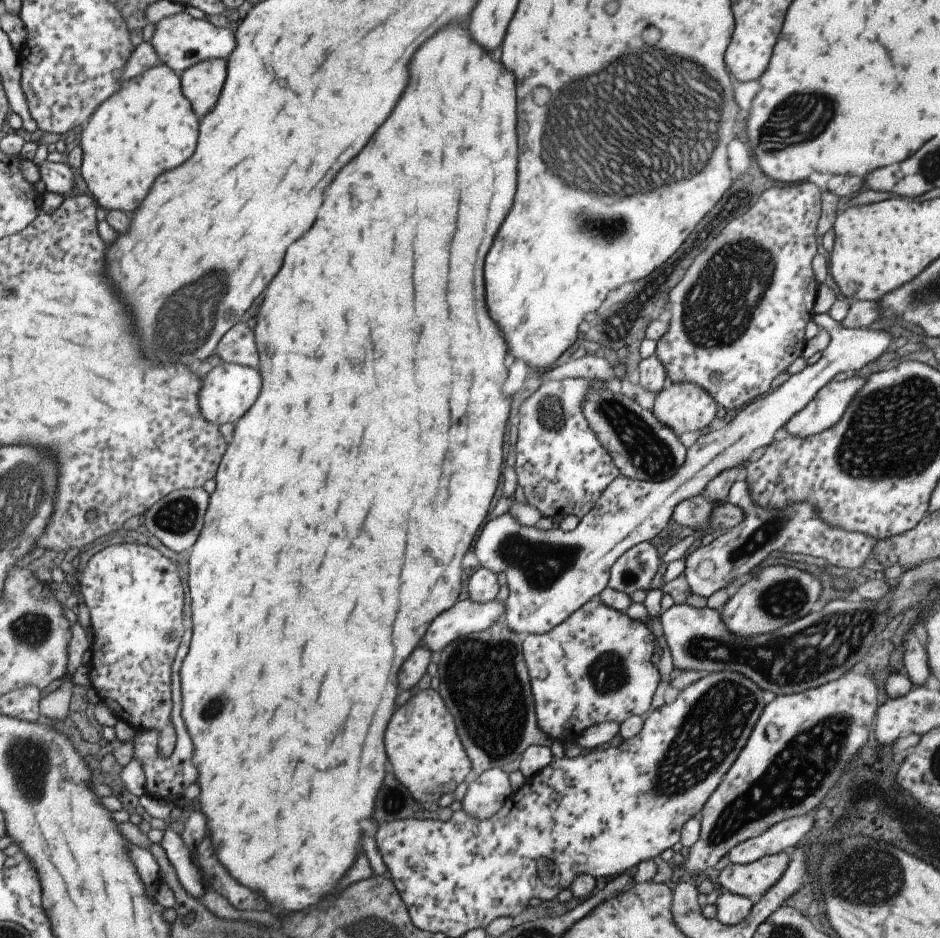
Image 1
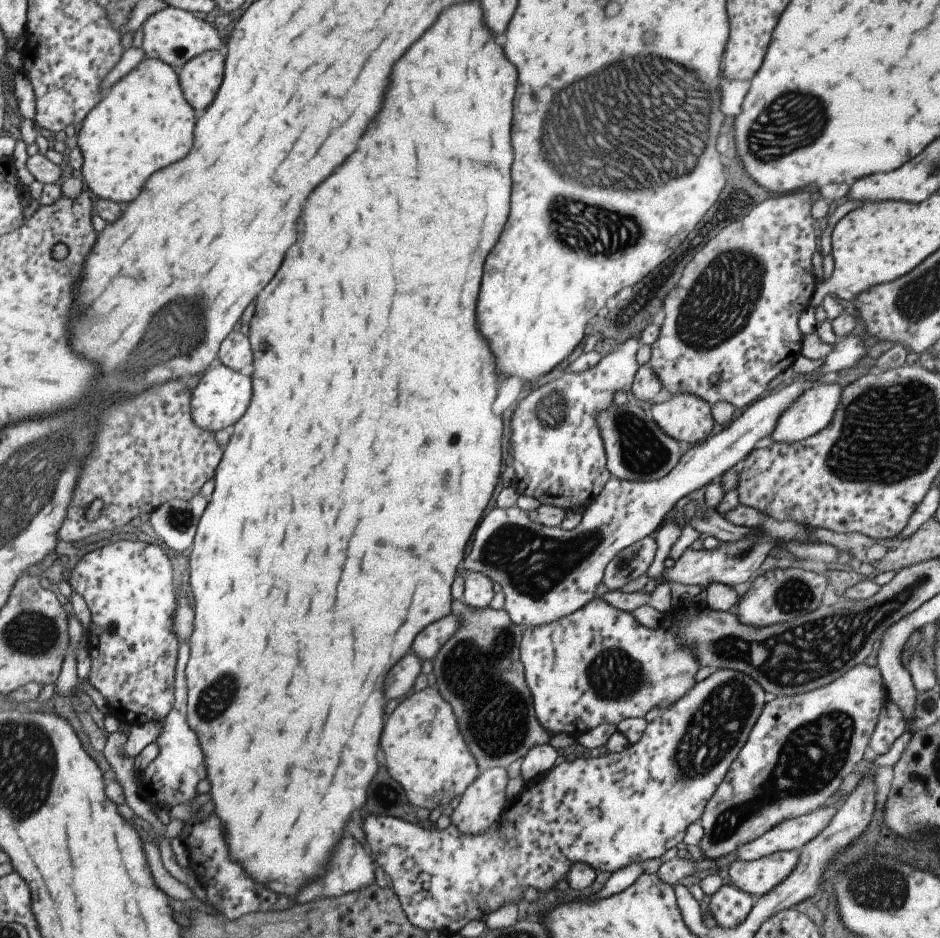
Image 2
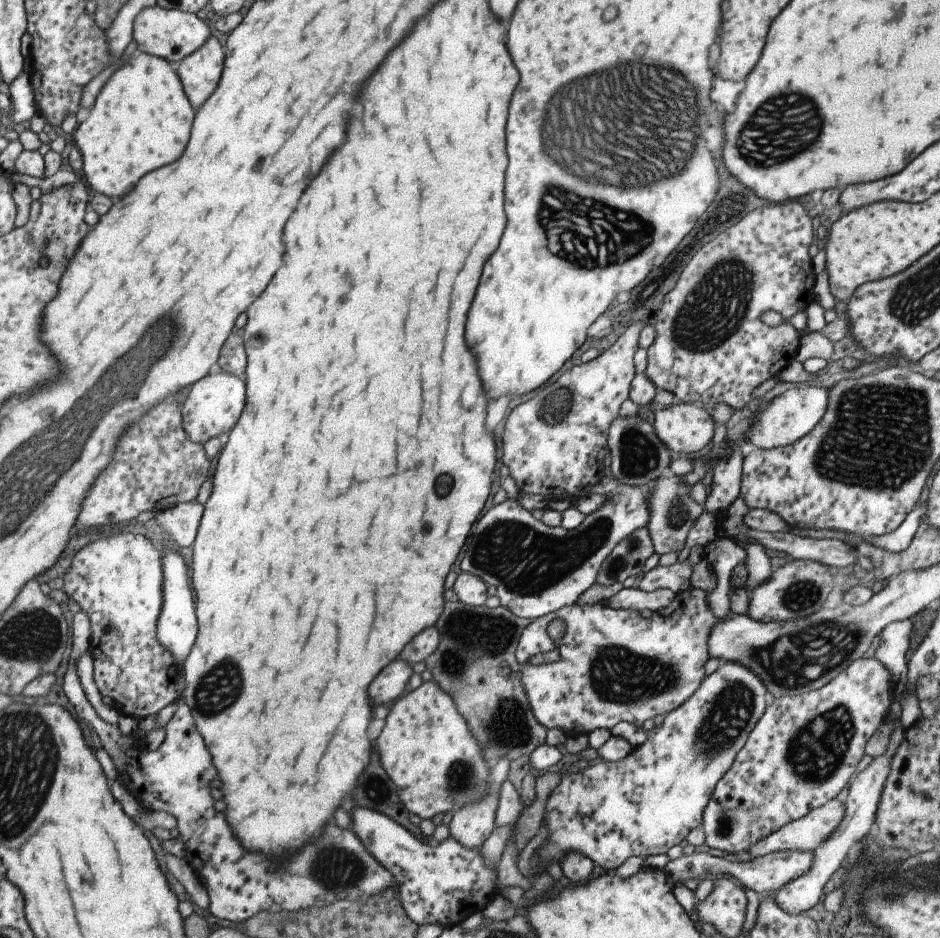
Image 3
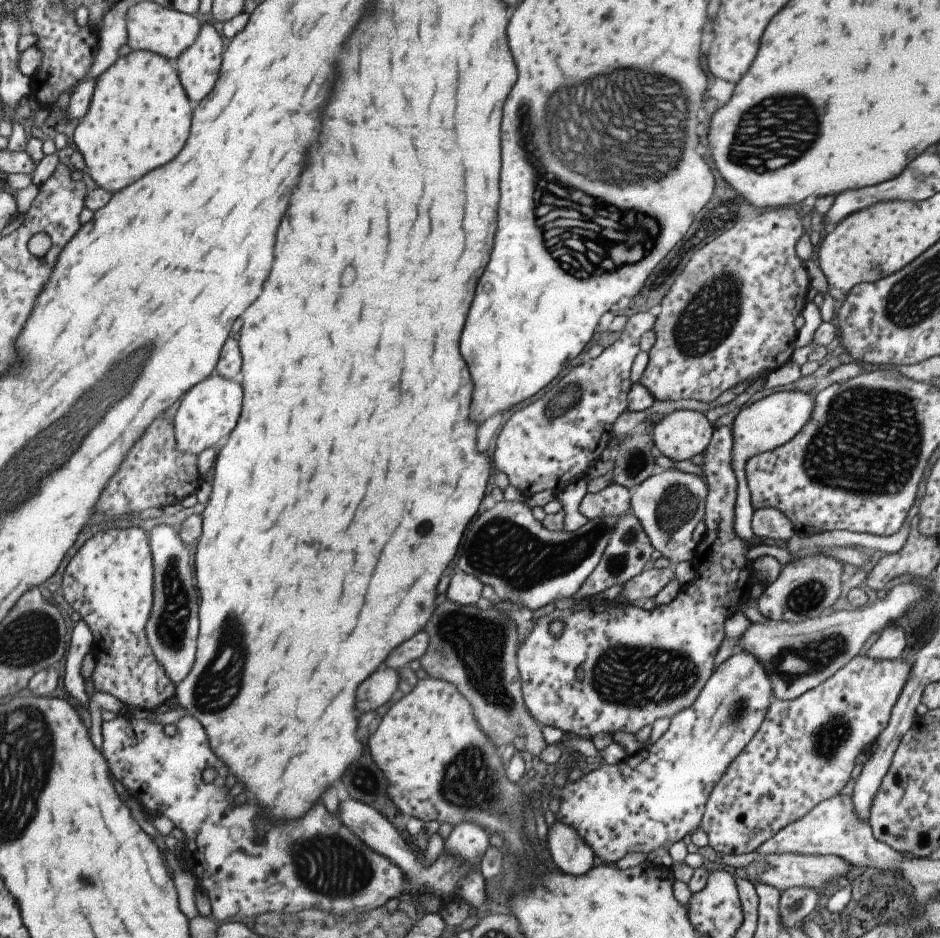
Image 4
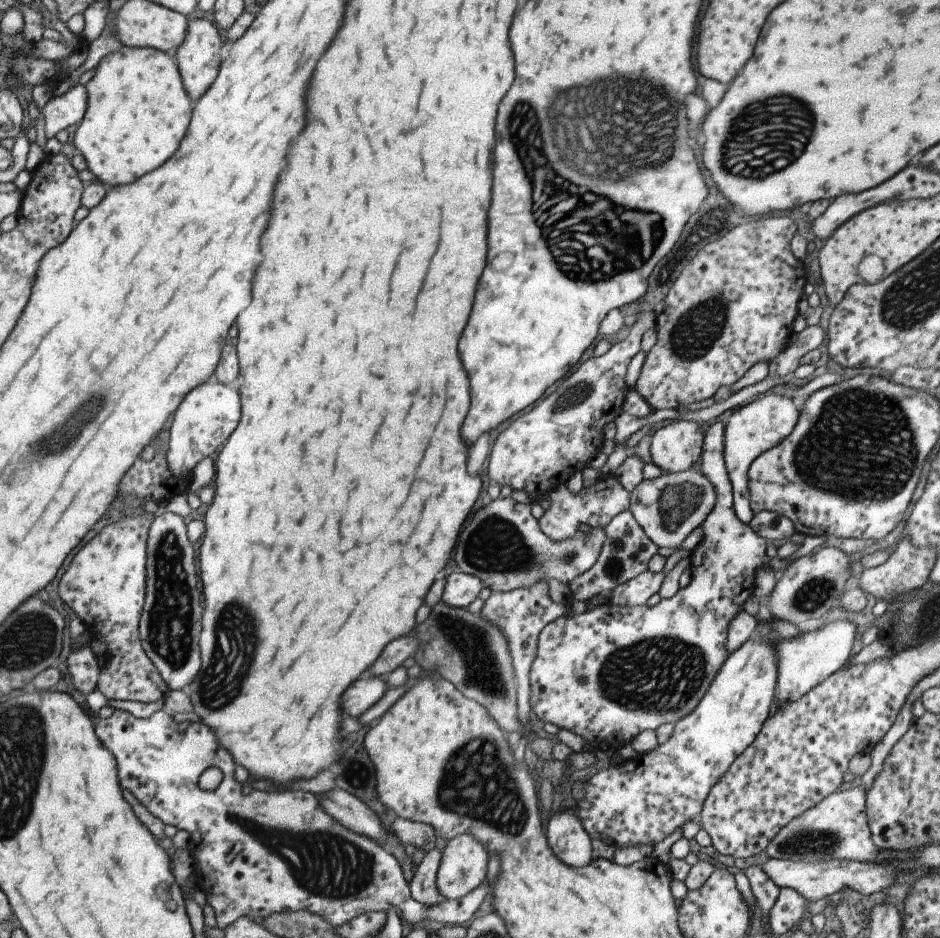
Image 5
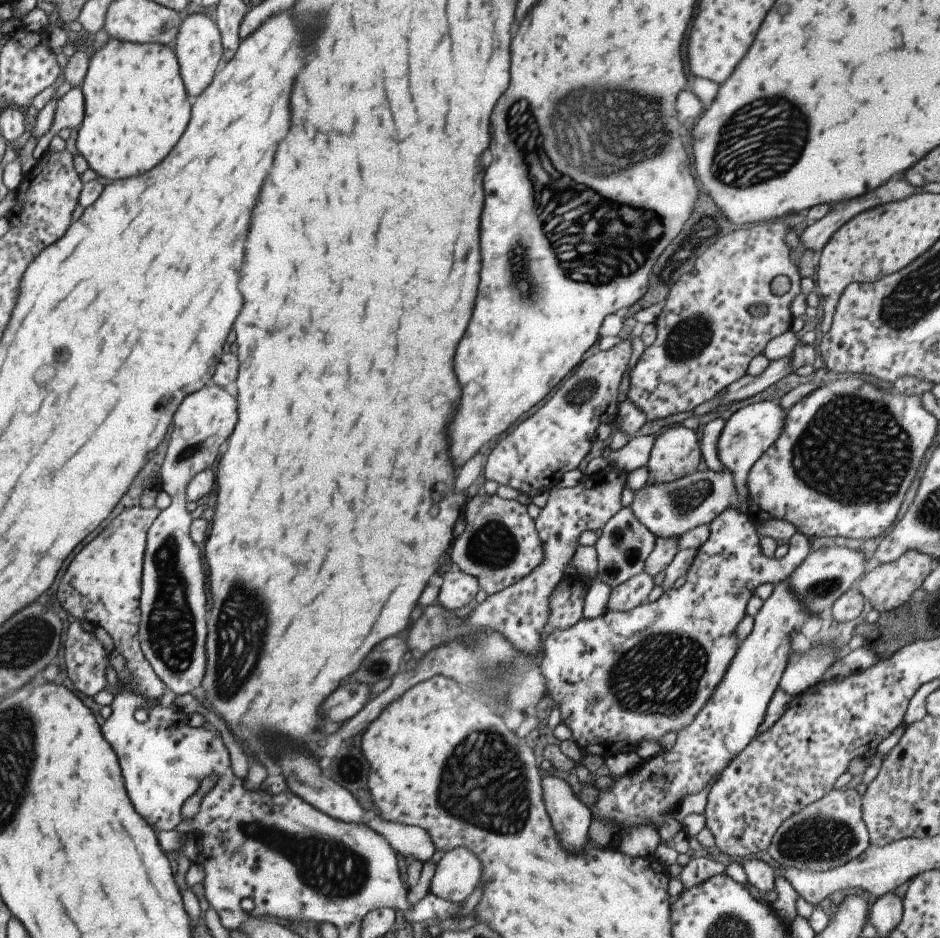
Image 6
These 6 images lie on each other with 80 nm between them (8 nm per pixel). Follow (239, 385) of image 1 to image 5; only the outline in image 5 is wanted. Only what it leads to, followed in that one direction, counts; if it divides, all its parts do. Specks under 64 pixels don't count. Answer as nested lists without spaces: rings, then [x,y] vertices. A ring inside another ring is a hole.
[[[211,378],[187,392],[172,414],[164,461],[173,479],[182,475],[185,479],[198,462],[217,452],[217,448],[233,432],[239,420],[239,398],[237,392],[221,386],[215,378]]]

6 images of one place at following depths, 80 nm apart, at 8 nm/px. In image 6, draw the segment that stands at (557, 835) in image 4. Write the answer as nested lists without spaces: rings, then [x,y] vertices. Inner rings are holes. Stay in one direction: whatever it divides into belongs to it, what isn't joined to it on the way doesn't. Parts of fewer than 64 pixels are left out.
[[[545,775],[540,780],[540,787],[542,801],[555,832],[559,834],[563,846],[575,852],[589,839],[587,828],[591,819],[590,809],[577,799],[571,787],[561,777]]]

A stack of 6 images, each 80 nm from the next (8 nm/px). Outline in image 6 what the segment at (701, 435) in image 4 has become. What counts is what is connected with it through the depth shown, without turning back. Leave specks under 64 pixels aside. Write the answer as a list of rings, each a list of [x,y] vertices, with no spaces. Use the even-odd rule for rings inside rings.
[[[681,425],[665,427],[657,435],[647,464],[646,483],[659,486],[697,471],[702,456],[697,436]]]

